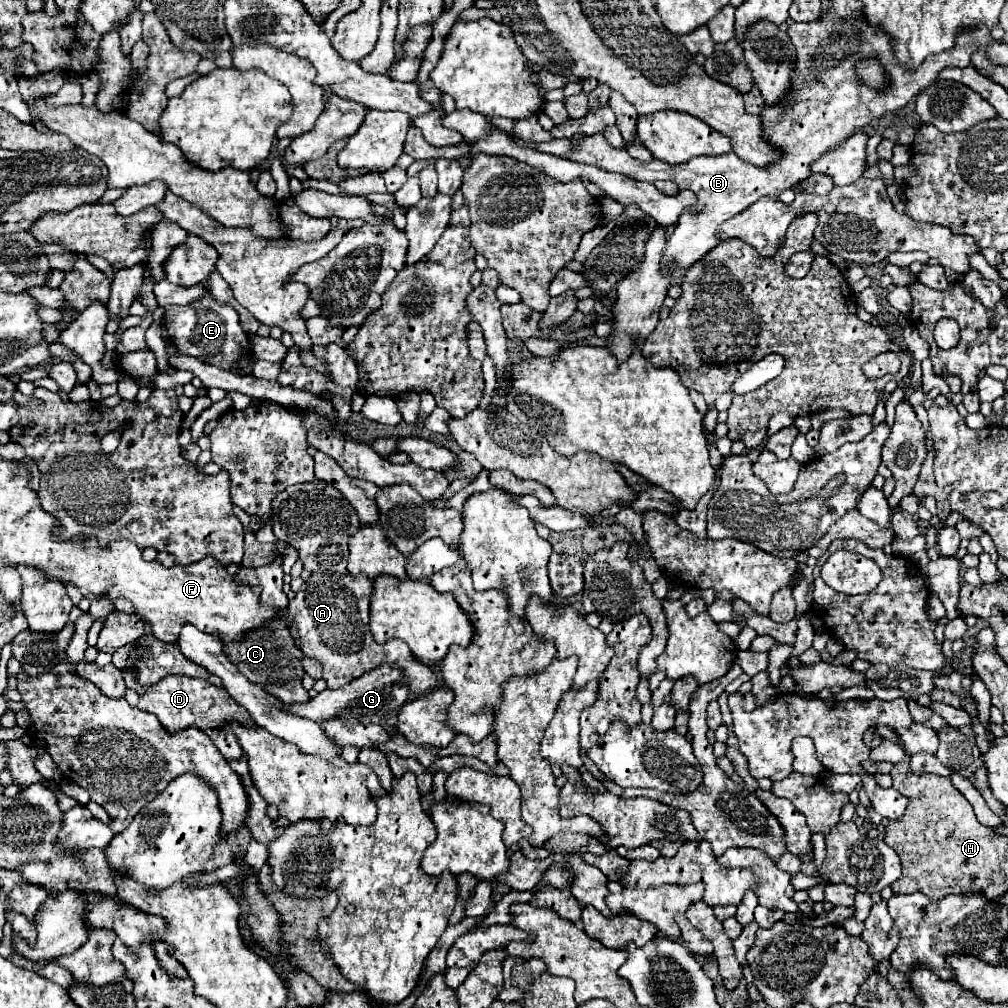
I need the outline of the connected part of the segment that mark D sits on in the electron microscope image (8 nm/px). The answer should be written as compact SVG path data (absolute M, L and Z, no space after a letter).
M167 676L163 678L163 682L157 682L153 684L141 698L139 698L139 704L137 704L139 710L143 712L151 712L159 718L159 722L163 724L163 728L169 732L169 734L177 734L177 732L183 732L191 726L199 728L203 734L207 734L213 744L219 748L219 752L231 762L231 760L239 760L243 756L243 750L241 746L237 744L237 738L235 734L231 732L229 724L231 722L237 722L241 724L243 728L249 728L249 730L255 730L259 728L253 718L247 714L247 710L243 710L243 706L239 706L229 694L225 688L219 688L219 686L213 686L211 682L207 680L197 680L197 678L189 678L189 676Z

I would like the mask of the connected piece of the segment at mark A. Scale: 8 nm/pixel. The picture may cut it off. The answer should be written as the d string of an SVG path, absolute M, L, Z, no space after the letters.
M313 574L289 602L289 616L297 626L299 648L309 658L315 658L323 666L323 680L327 688L345 686L361 674L381 666L395 664L409 682L411 694L425 694L439 684L433 668L415 662L409 646L399 640L391 640L379 646L369 630L369 604L371 604L373 580L351 578L351 574L337 574L329 580Z

